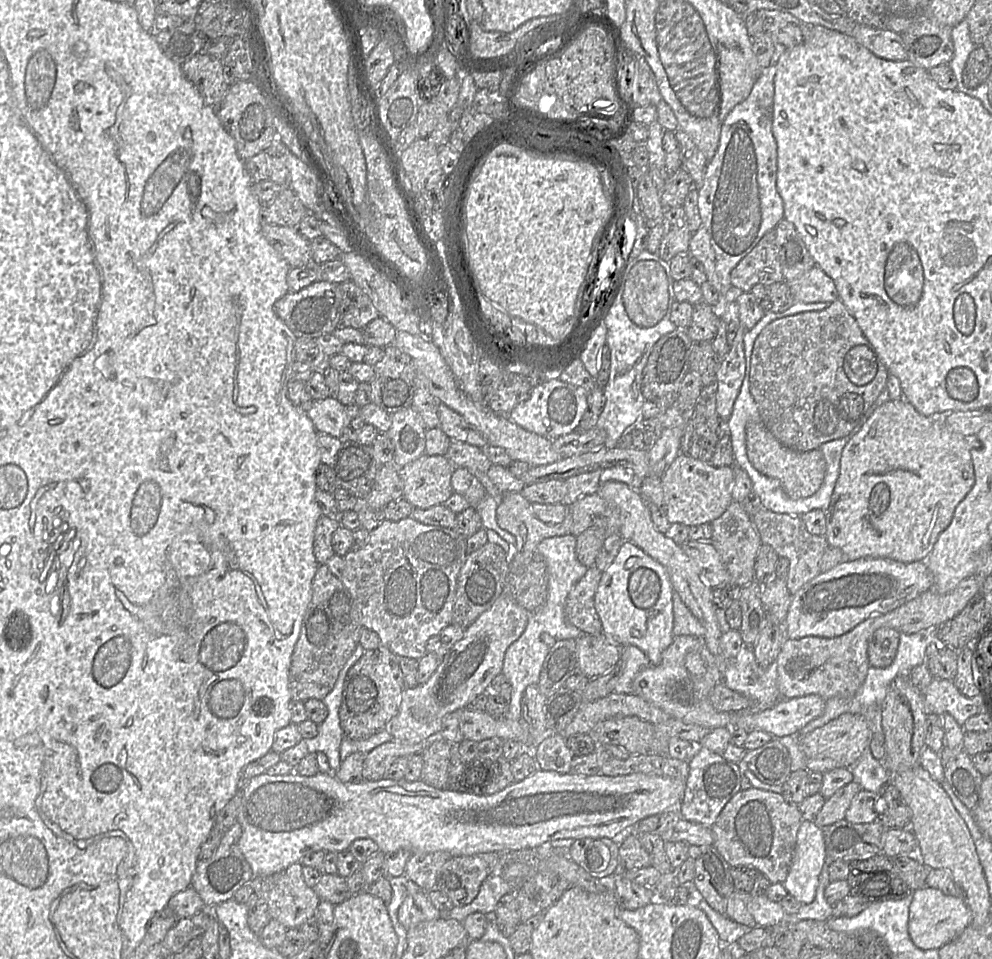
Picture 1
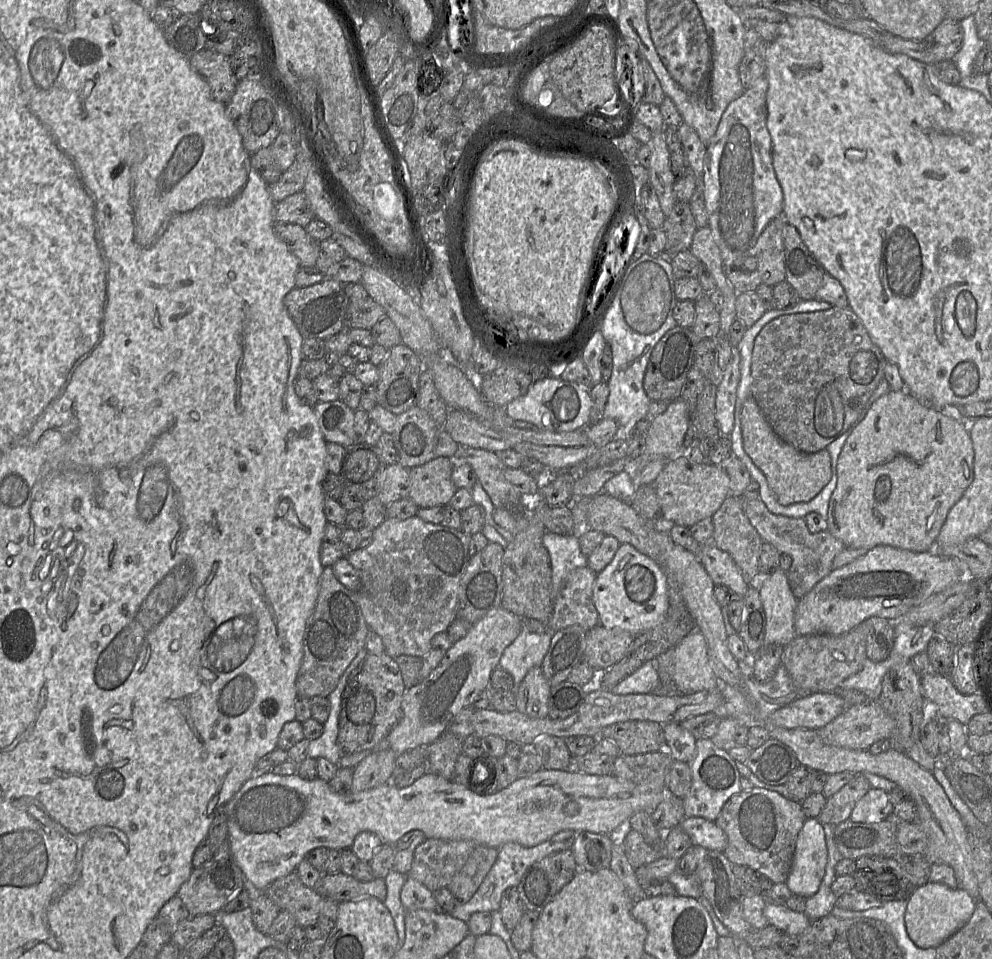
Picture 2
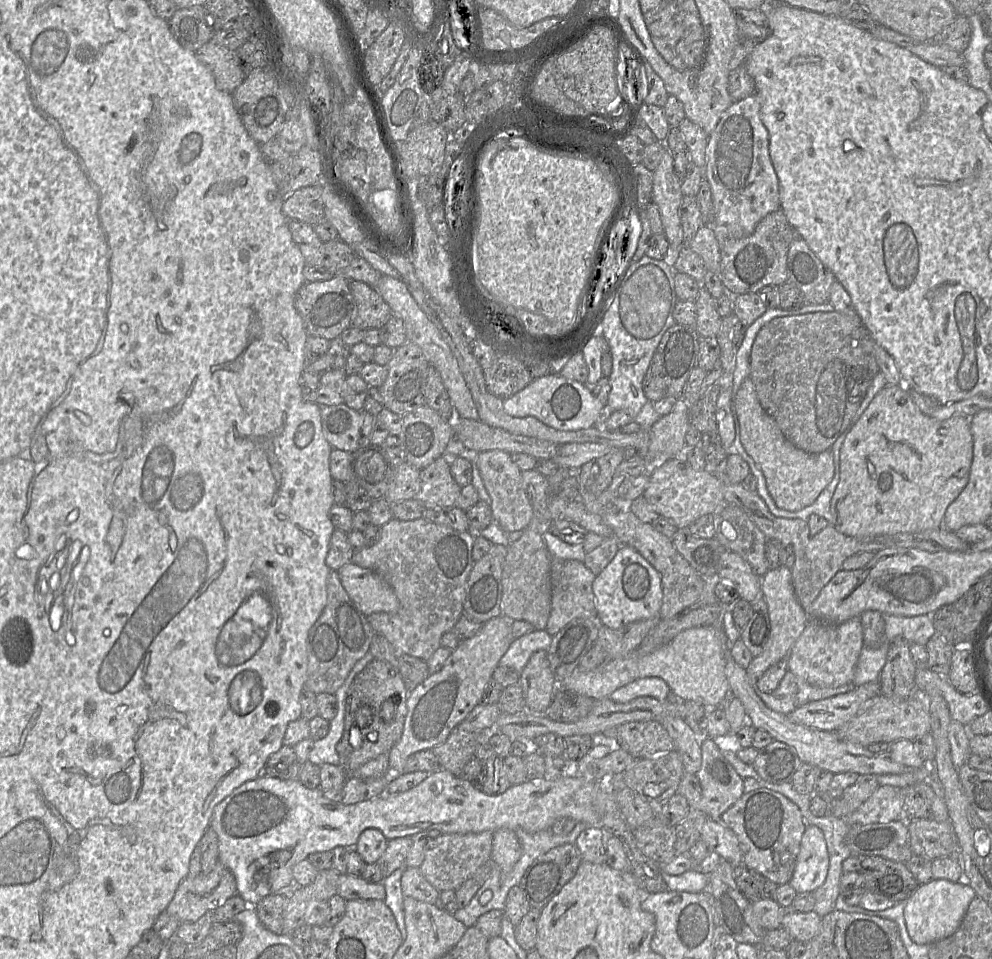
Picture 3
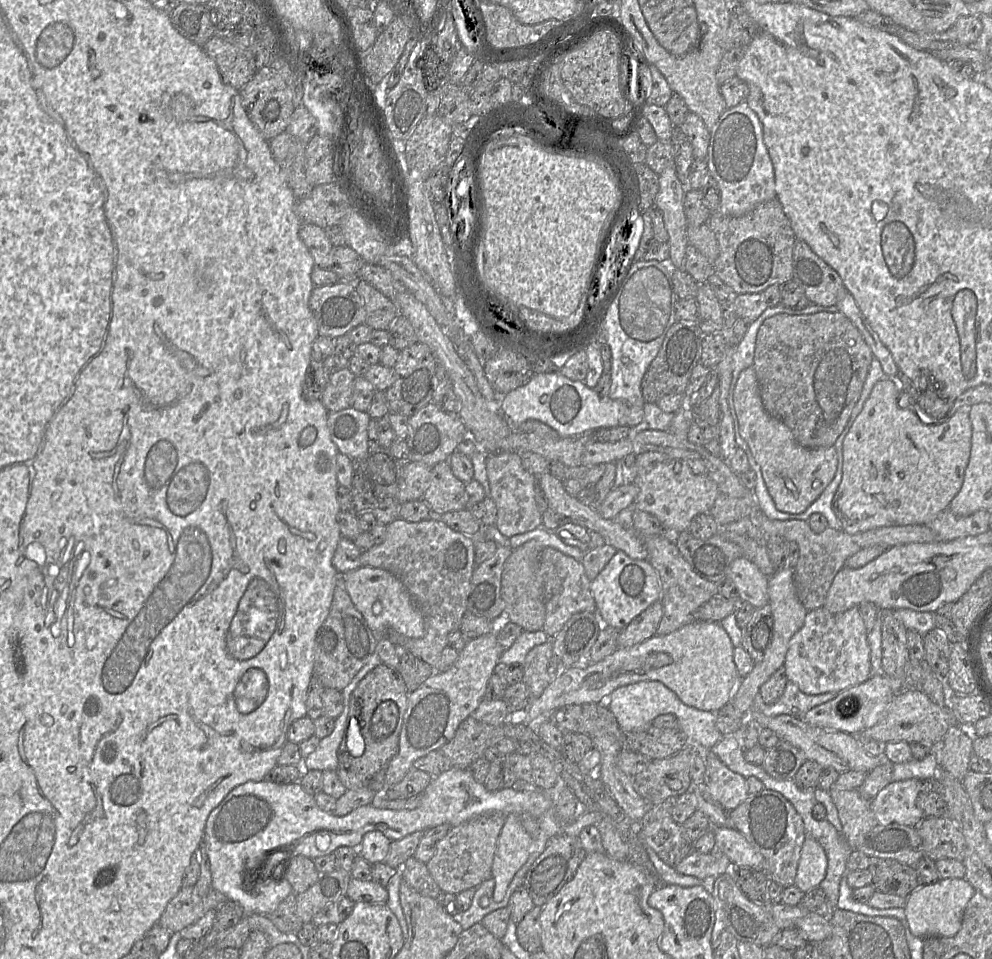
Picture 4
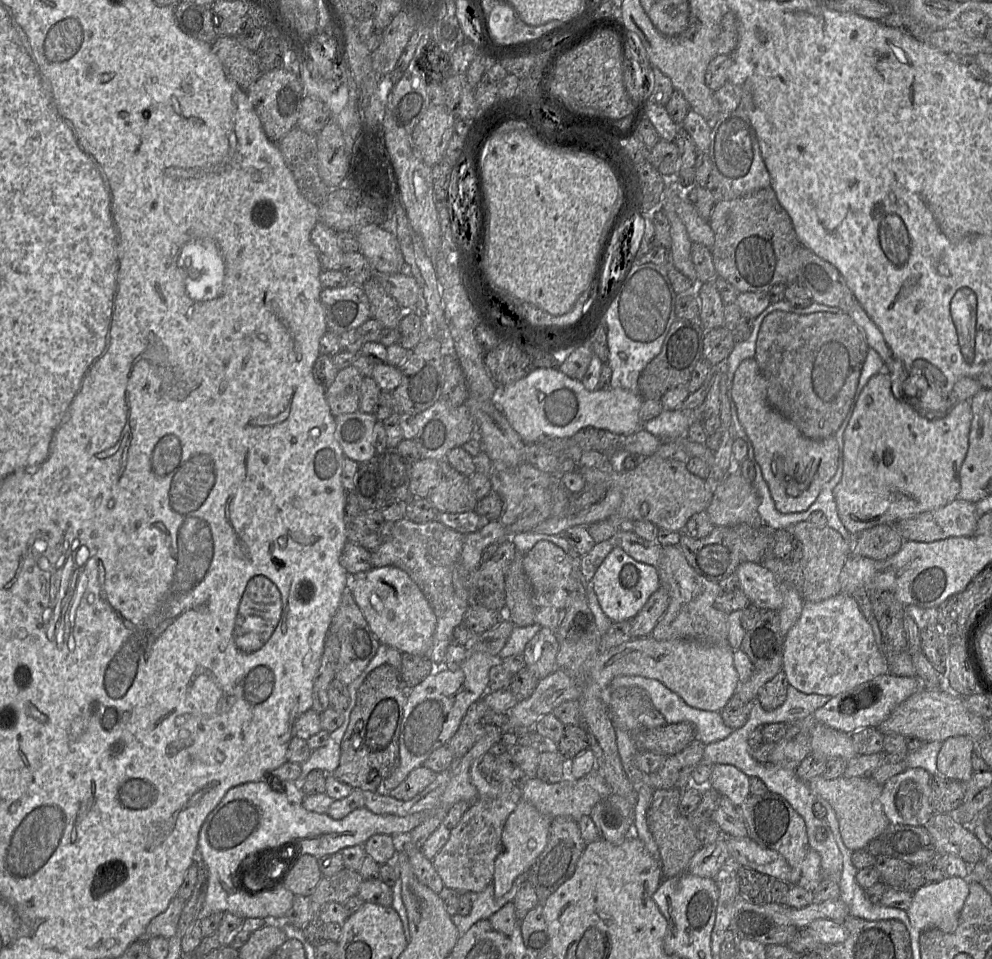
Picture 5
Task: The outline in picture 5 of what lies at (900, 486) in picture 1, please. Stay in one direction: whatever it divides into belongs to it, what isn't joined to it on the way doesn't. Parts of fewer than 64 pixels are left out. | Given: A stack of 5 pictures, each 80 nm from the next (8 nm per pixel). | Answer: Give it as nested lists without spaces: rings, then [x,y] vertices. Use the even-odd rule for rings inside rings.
[[[886,369],[872,376],[861,391],[845,429],[843,473],[833,490],[837,512],[846,530],[856,536],[874,526],[894,524],[957,499],[961,490],[959,473],[969,448],[971,423],[969,400],[957,403],[943,416],[929,416],[909,404],[909,399],[893,395]]]

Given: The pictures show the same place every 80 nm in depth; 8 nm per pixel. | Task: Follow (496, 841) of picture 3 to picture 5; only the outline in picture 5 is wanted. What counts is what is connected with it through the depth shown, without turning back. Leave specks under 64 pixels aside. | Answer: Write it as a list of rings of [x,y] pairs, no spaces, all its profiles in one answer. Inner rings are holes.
[[[523,800],[510,814],[502,832],[502,851],[495,861],[493,883],[496,899],[503,897],[511,889],[515,879],[533,866],[547,844],[552,821],[552,818]]]

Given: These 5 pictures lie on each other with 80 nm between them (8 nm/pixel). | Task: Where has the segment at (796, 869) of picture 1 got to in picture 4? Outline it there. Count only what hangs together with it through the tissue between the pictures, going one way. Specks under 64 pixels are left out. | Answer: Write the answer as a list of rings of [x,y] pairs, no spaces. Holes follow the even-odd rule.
[[[807,836],[801,849],[794,886],[804,893],[819,887],[825,878],[827,863],[823,847]]]

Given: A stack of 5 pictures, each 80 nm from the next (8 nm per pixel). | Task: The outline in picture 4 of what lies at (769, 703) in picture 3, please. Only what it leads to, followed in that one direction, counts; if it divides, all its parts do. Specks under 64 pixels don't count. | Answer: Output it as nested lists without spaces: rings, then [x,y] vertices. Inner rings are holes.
[[[788,681],[782,696],[774,704],[765,704],[760,693],[755,697],[753,711],[775,717],[782,714],[802,717],[812,708],[824,704],[837,696],[838,693],[829,692],[818,695],[808,695],[803,693],[796,684]]]

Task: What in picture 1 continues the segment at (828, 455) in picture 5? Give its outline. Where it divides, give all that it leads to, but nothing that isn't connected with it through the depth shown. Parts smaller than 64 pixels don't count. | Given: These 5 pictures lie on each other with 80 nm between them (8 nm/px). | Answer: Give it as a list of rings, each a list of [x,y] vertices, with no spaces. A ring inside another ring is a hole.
[[[748,422],[745,431],[746,450],[750,463],[760,473],[779,480],[783,490],[791,499],[808,498],[819,490],[827,470],[827,463],[821,450],[794,451],[780,443],[763,422]]]

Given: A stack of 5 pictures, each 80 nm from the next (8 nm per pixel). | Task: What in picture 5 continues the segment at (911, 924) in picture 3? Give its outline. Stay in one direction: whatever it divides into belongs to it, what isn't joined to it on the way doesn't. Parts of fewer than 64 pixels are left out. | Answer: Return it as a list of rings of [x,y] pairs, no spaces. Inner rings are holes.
[[[946,877],[917,889],[906,911],[911,925],[921,932],[927,929],[954,932],[969,894],[969,881],[960,877]]]

